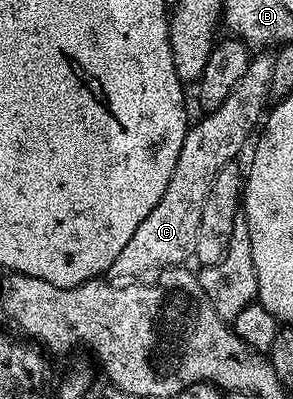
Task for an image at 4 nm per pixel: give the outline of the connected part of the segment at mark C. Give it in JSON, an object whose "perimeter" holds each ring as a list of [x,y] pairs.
{"perimeter":[[[254,55],[249,61],[243,78],[239,78],[239,82],[235,82],[235,90],[231,90],[231,94],[227,94],[227,98],[223,98],[223,102],[218,108],[206,111],[205,117],[198,124],[196,121],[190,127],[189,133],[183,138],[183,150],[179,150],[179,162],[175,162],[175,174],[171,174],[171,178],[167,182],[167,190],[163,190],[163,198],[159,198],[159,206],[155,206],[155,210],[151,210],[151,214],[147,214],[147,218],[143,218],[143,222],[139,222],[139,230],[135,230],[135,234],[131,234],[131,242],[127,242],[127,246],[123,246],[123,250],[119,250],[119,258],[115,258],[115,262],[108,270],[110,277],[141,278],[146,274],[156,273],[162,268],[184,265],[185,259],[193,256],[195,238],[199,234],[199,218],[203,218],[203,202],[207,202],[211,182],[215,182],[215,174],[219,174],[219,170],[223,170],[223,166],[234,163],[238,159],[237,155],[244,150],[245,143],[247,143],[247,148],[251,137],[258,131],[263,120],[263,113],[267,108],[265,102],[268,99],[270,101],[271,98],[269,87],[274,70],[275,62],[272,55]]]}

